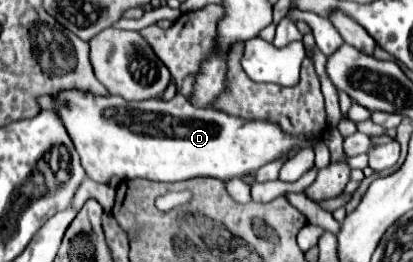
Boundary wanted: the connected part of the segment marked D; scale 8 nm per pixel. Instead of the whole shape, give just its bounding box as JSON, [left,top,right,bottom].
[58,91,320,183]

